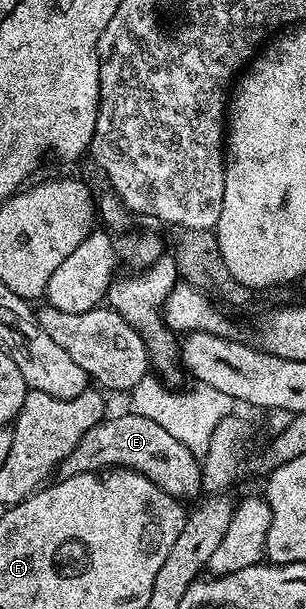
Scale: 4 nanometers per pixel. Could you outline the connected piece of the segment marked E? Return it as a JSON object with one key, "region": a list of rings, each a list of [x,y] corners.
{"region":[[[124,411],[120,417],[108,416],[81,437],[81,443],[65,455],[59,464],[57,473],[60,478],[72,477],[78,473],[101,473],[112,469],[132,469],[135,473],[145,475],[161,491],[180,499],[198,498],[199,488],[205,485],[203,466],[196,450],[181,443],[153,419],[142,417],[130,411]]]}

